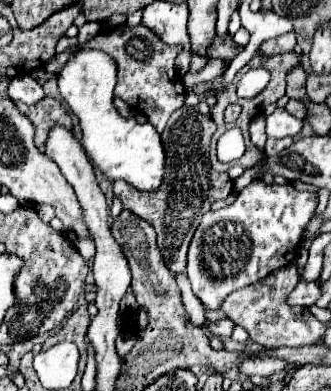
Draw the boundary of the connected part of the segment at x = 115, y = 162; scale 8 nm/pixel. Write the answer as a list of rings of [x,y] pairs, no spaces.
[[[82,47],[76,49],[58,73],[58,89],[64,97],[64,101],[68,103],[70,111],[80,119],[82,143],[84,143],[84,149],[94,159],[94,165],[110,179],[124,179],[126,183],[130,183],[138,191],[154,191],[162,185],[162,179],[164,179],[164,167],[166,167],[164,145],[160,141],[158,131],[150,123],[140,125],[136,121],[122,119],[118,115],[118,111],[114,109],[112,101],[102,101],[102,97],[106,93],[114,93],[114,85],[116,85],[116,63],[112,61],[112,57],[108,53],[102,53],[96,49],[82,49]]]

